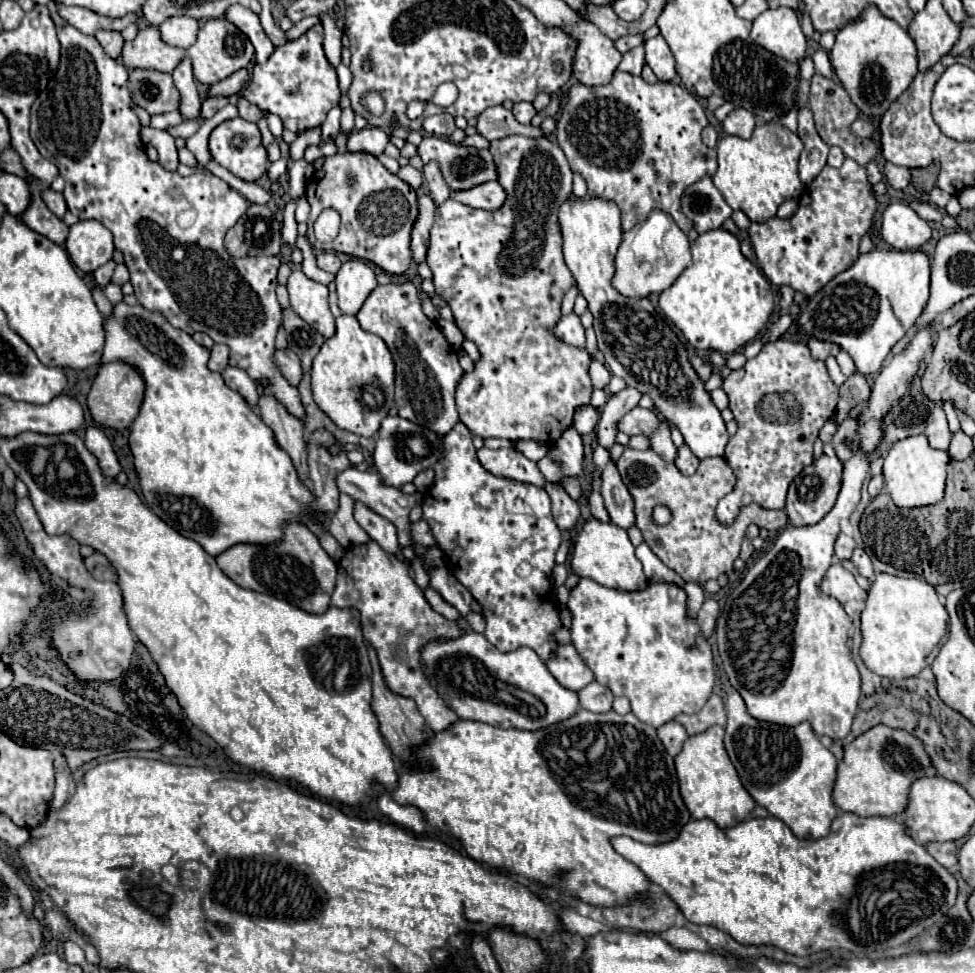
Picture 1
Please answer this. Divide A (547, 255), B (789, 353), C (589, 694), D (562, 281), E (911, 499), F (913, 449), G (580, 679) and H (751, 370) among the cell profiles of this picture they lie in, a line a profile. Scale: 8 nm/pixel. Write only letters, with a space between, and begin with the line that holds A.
A D
B H
C
E F
G

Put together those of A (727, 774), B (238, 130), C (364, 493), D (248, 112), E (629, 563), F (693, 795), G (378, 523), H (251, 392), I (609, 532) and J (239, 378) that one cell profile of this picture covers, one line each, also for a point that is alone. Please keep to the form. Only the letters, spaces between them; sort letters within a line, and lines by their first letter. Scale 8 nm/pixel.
A F
B
C
D
E I
G
H J

